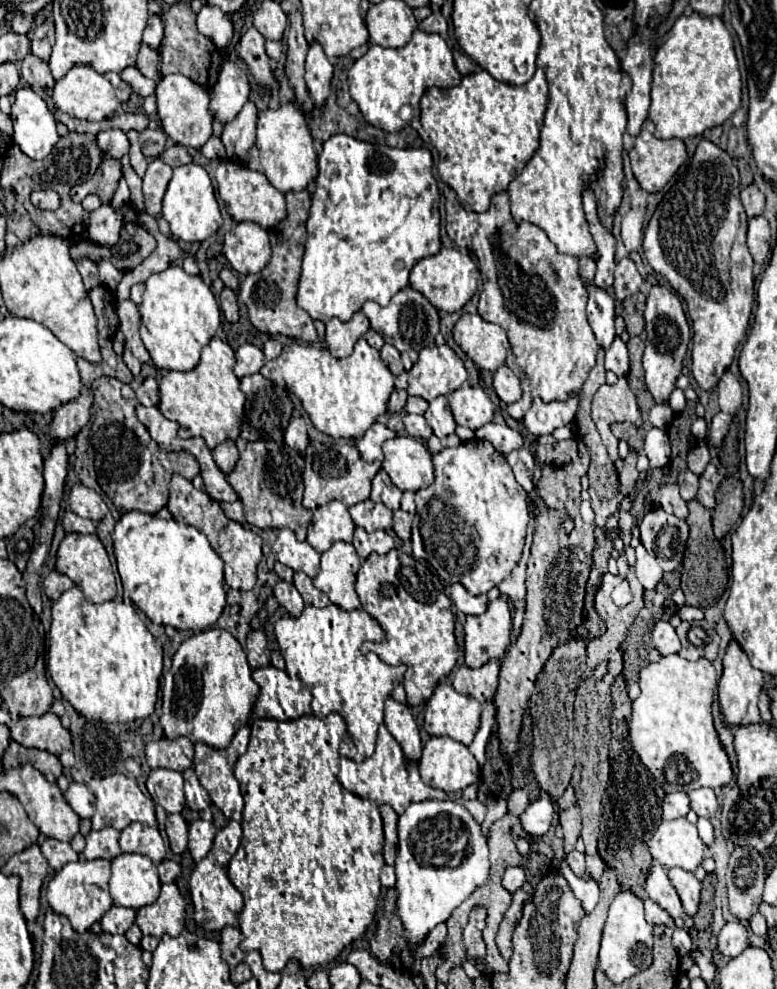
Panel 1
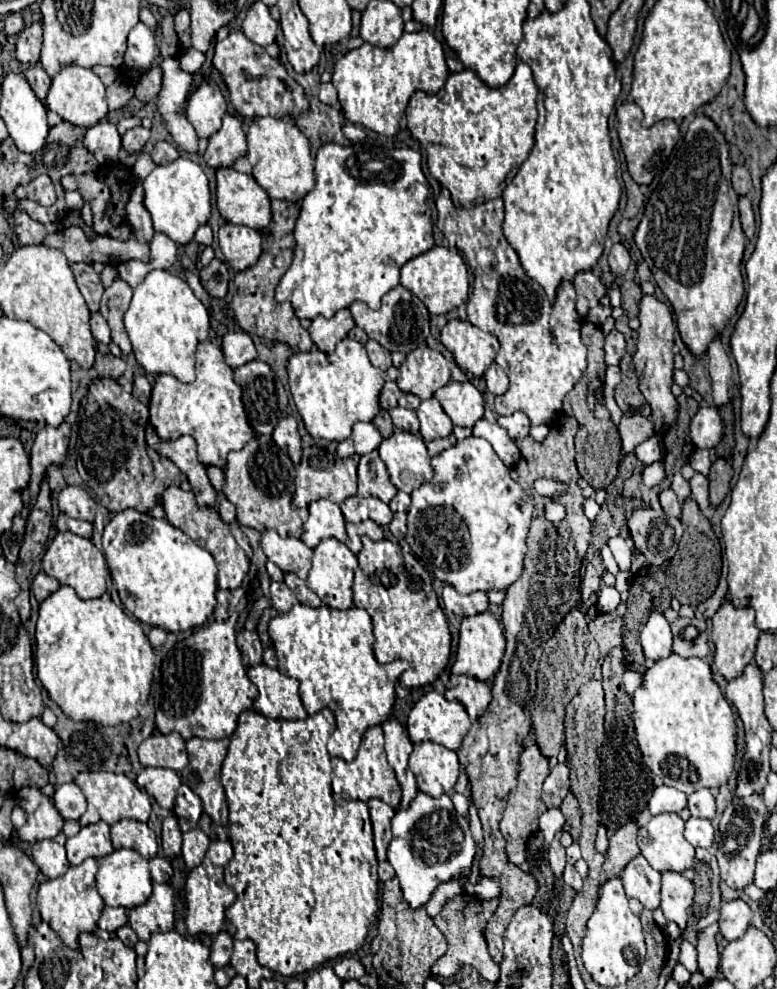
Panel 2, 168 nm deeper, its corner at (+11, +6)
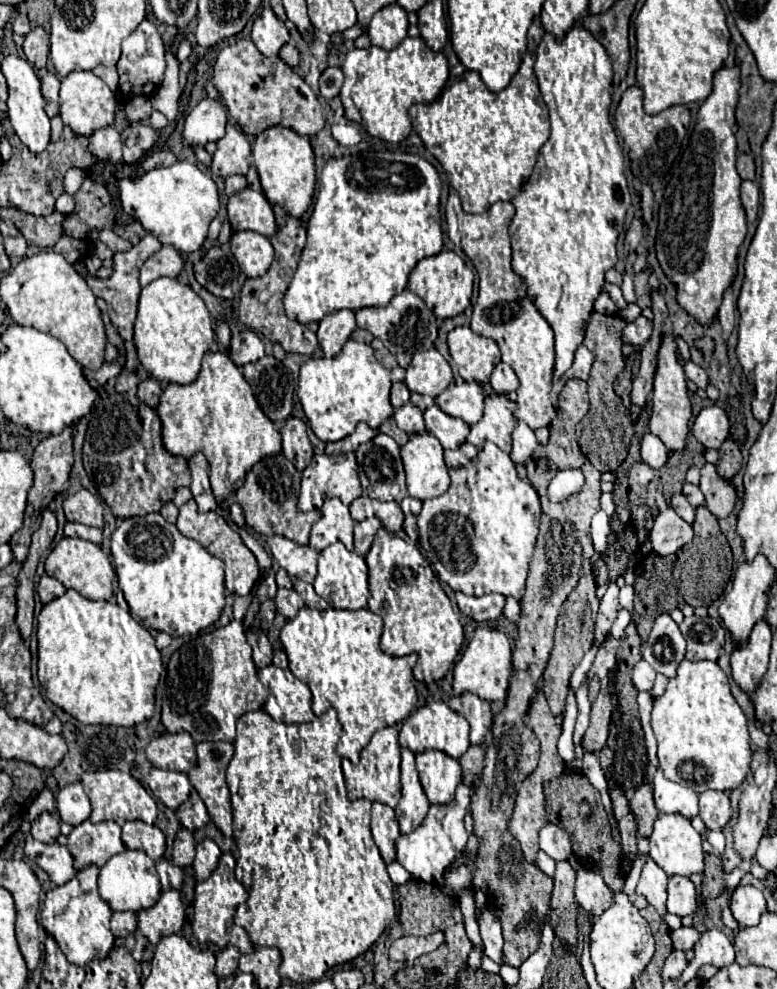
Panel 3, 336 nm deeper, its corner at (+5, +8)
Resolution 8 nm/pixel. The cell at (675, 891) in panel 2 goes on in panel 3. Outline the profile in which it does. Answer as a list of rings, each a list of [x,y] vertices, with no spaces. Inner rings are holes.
[[[672,876],[667,884],[667,912],[688,916],[696,912],[696,888],[686,876]]]

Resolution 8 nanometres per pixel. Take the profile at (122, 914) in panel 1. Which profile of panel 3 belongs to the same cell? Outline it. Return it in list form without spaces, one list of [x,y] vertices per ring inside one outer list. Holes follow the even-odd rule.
[[[114,912],[112,914],[112,934],[116,938],[126,938],[136,930],[136,914],[134,912]]]

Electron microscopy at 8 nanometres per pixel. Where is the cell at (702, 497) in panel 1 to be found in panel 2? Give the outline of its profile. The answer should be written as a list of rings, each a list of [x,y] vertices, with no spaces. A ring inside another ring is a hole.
[[[694,474],[690,480],[690,488],[692,488],[692,498],[698,502],[700,510],[708,510],[708,478],[704,474]]]

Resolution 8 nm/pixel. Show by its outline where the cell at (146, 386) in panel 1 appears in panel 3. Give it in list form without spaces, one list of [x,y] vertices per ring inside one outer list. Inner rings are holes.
[[[148,378],[144,382],[138,384],[138,398],[150,406],[150,408],[156,408],[158,406],[158,400],[160,400],[160,394],[162,394],[162,386],[158,380],[154,378]]]

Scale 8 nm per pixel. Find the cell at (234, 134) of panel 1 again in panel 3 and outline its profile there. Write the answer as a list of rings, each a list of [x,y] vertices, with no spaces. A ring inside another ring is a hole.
[[[228,124],[224,138],[218,140],[218,150],[212,160],[212,174],[228,178],[232,174],[246,174],[250,166],[250,144],[246,134],[236,126]]]

